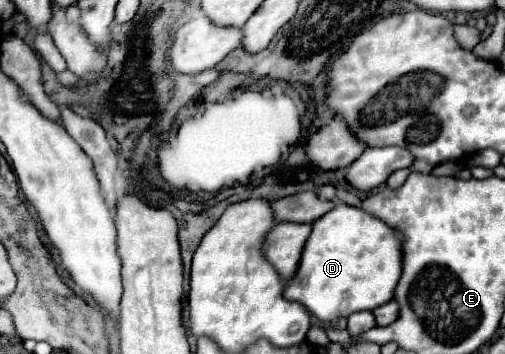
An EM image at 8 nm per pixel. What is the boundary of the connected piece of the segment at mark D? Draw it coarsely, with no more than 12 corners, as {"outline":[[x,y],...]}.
{"outline":[[337,203],[283,297],[321,323],[393,299],[401,235]]}

